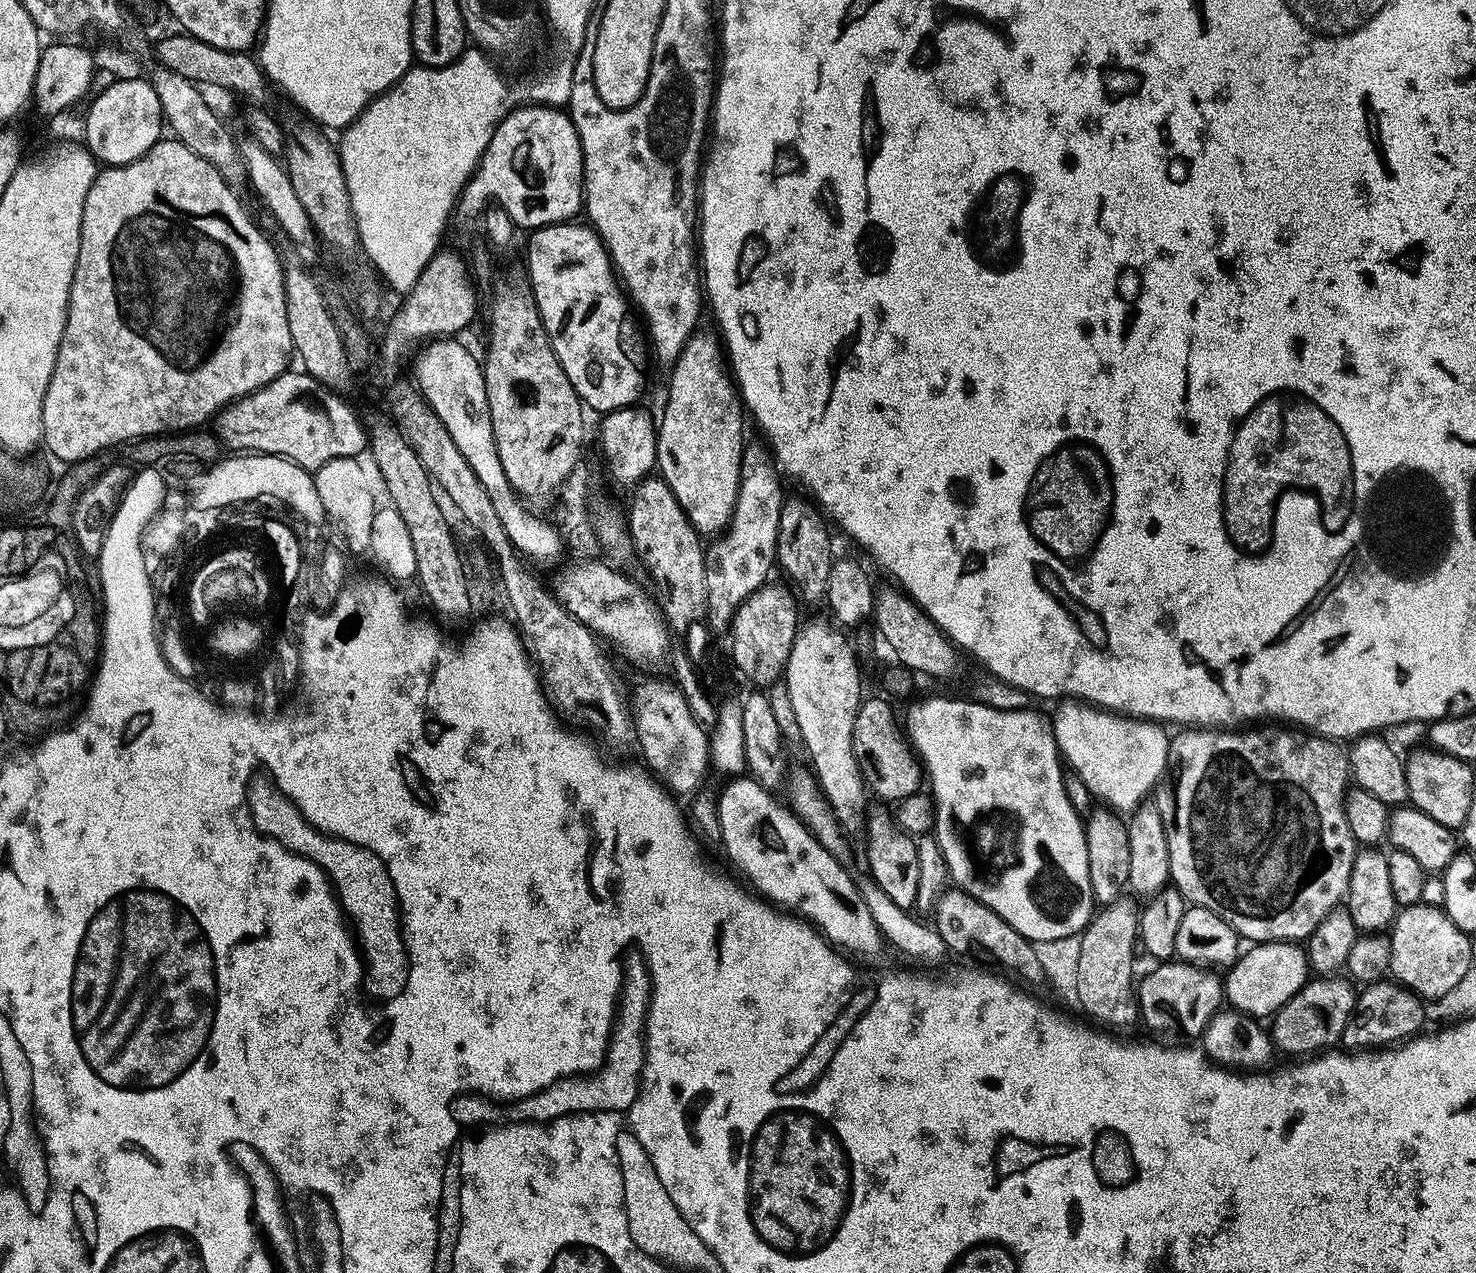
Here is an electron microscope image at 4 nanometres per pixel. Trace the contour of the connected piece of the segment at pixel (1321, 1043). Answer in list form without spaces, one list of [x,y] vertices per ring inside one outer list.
[[[1343,975],[1313,979],[1271,1021],[1273,1044],[1283,1055],[1285,1052],[1288,1056],[1296,1056],[1292,1058],[1312,1058],[1335,1049],[1355,1012],[1357,997],[1357,985]]]

